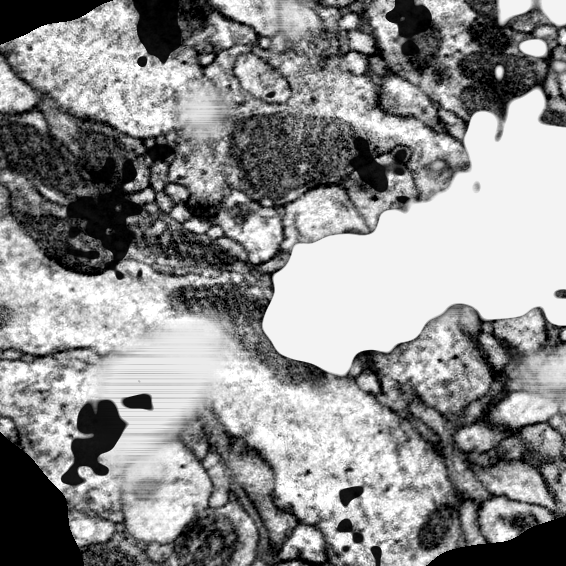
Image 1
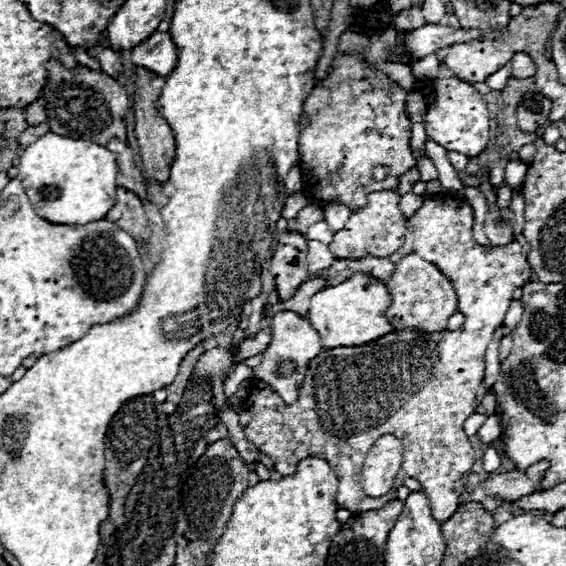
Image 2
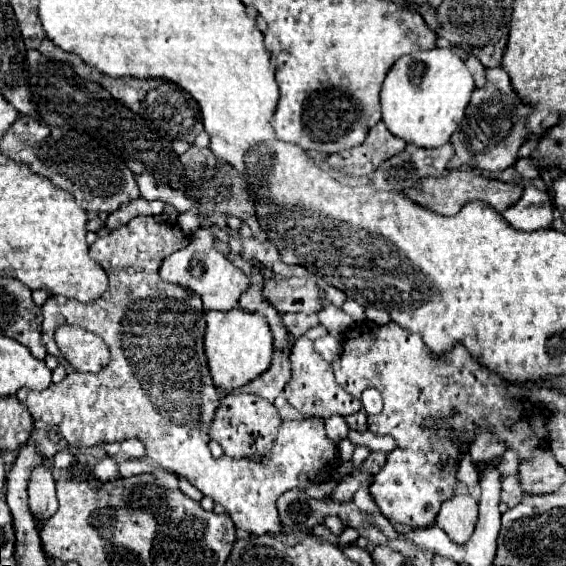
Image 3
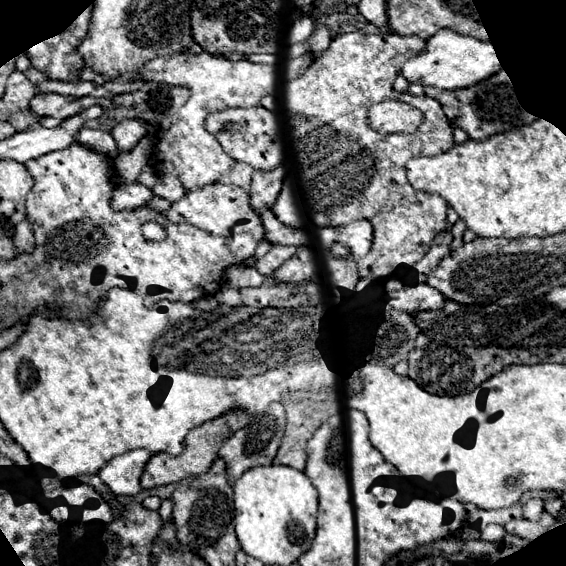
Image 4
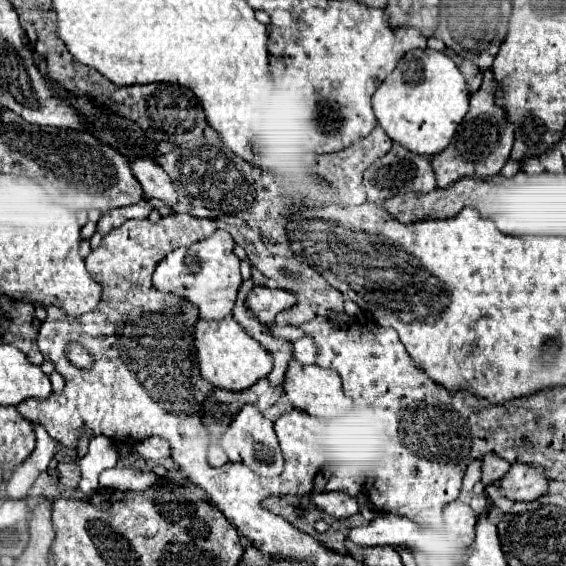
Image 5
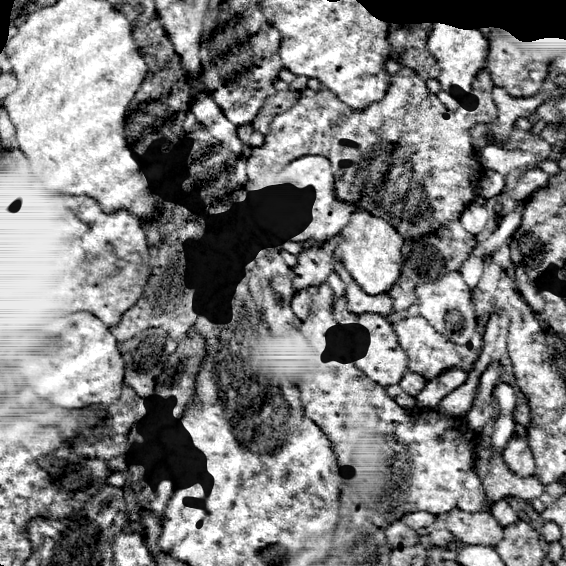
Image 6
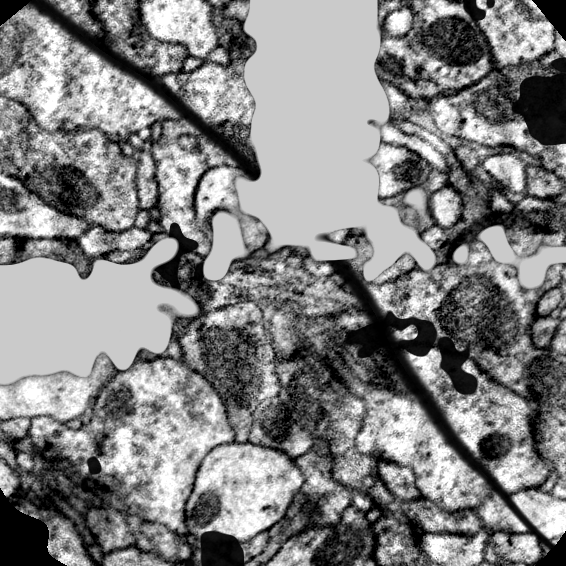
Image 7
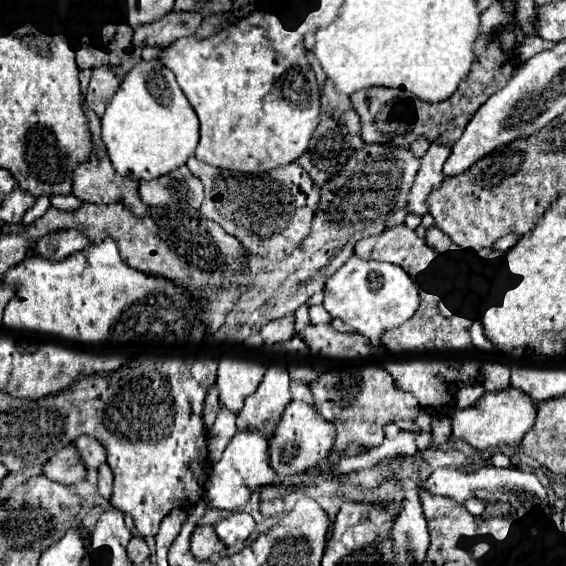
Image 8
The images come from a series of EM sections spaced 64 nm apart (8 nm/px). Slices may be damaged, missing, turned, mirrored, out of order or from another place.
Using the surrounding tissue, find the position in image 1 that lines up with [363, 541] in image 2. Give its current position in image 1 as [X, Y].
[207, 24]

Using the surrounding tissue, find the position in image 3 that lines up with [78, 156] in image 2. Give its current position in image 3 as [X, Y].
[448, 109]

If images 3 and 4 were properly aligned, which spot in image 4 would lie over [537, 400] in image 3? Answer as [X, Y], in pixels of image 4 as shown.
[9, 322]

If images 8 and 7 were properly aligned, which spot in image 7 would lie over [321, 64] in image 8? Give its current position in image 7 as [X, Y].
[86, 391]

